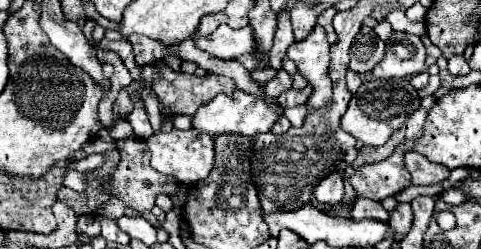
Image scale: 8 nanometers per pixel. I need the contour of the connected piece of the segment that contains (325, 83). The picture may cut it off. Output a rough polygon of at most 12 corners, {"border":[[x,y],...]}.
{"border":[[315,30],[287,56],[313,86],[309,108],[331,102],[329,42]]}

